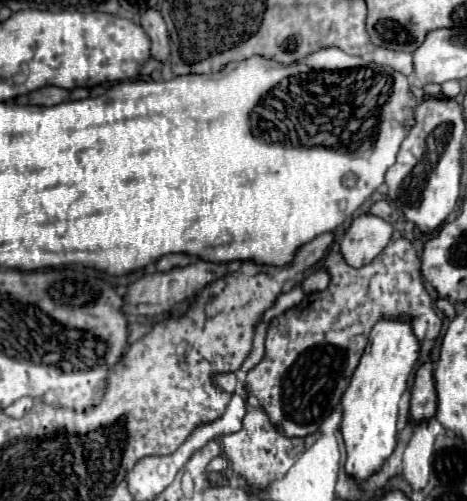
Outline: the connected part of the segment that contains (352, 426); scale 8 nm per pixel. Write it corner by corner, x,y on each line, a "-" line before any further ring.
379,321
371,335
369,345
357,365
347,391
341,397
341,435
345,441
347,461
345,473
357,485
367,481
381,469
385,459
397,445
397,405
407,389
407,379
419,357
419,341
407,321

